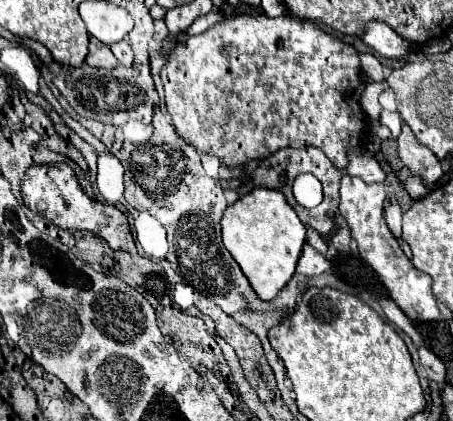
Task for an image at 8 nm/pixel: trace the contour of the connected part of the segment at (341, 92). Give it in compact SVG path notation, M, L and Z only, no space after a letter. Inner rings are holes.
M233 16L227 18L223 24L213 26L211 30L199 34L199 36L191 36L187 40L187 44L177 44L169 56L167 62L161 70L161 80L165 86L165 104L167 104L167 112L171 114L175 132L179 138L183 138L189 146L193 146L195 150L203 152L203 154L211 154L217 156L225 166L235 168L235 166L245 166L251 160L265 160L271 154L275 154L281 148L303 148L303 146L317 146L321 148L329 160L337 166L337 168L345 168L347 166L347 140L349 140L349 148L359 146L361 144L361 130L363 130L363 110L359 106L359 96L363 92L363 84L359 80L359 54L351 44L341 42L337 36L323 32L321 28L317 28L311 20L301 20L301 18L291 18L291 16L279 16L279 18L269 18L269 16ZM221 48L225 48L229 54L223 56Z

